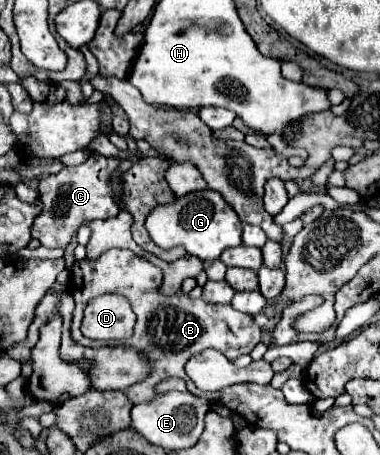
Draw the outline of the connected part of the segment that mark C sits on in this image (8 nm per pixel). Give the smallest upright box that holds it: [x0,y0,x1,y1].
[32,151,120,249]

